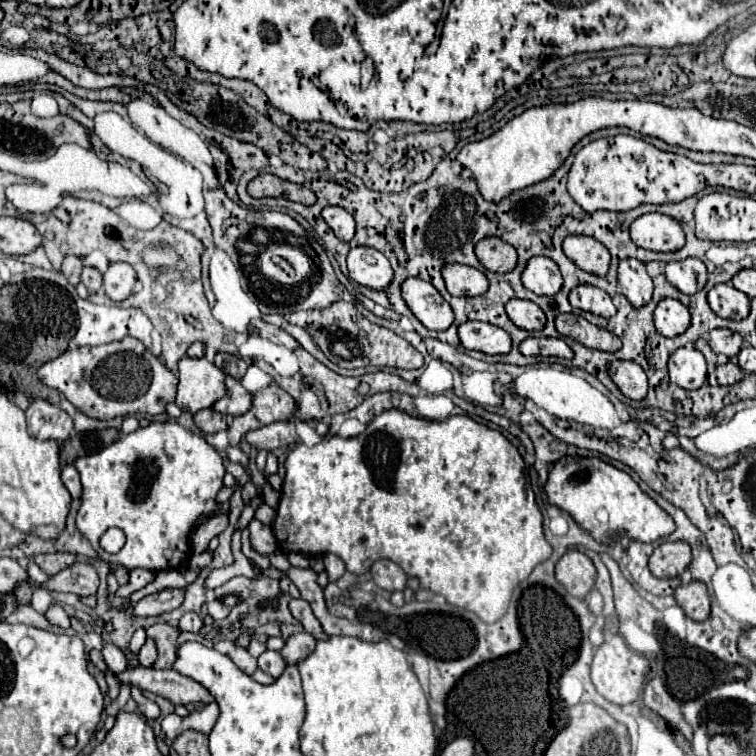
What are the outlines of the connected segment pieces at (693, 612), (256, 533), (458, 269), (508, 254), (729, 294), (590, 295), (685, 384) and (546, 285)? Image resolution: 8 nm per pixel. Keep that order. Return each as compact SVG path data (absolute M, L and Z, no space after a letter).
M689 582L689 584L681 584L675 590L675 600L677 604L683 608L683 612L693 618L695 622L703 622L709 618L709 592L707 586L703 586L703 582Z
M251 520L249 524L249 532L251 532L251 544L255 550L259 550L261 554L267 554L271 556L275 550L277 550L277 544L275 544L275 536L273 536L273 530L269 524L263 524L259 520Z
M465 264L445 266L443 278L451 296L481 296L489 288L487 276Z
M483 238L475 246L475 254L487 270L497 272L497 274L511 272L517 264L515 248L503 242L501 238Z
M729 282L717 284L709 290L709 306L719 318L729 320L743 320L749 316L749 298L739 294Z
M589 284L573 288L569 294L569 302L573 308L579 308L579 310L591 312L595 316L603 316L603 318L615 316L615 312L617 312L611 296Z
M679 348L669 358L669 378L685 390L697 390L707 380L705 358L695 348Z
M545 256L531 258L521 280L527 290L531 290L535 294L543 294L543 296L553 296L563 286L559 268L555 266L555 262L551 258L545 258Z

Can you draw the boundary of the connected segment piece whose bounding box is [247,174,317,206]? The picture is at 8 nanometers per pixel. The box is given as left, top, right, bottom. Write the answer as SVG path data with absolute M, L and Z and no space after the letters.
M259 174L255 180L249 182L247 192L253 198L265 198L265 196L287 198L287 200L301 202L301 204L307 204L307 206L317 202L315 194L309 188L305 188L301 184L293 184L293 182L281 180L281 178L273 176L273 174Z

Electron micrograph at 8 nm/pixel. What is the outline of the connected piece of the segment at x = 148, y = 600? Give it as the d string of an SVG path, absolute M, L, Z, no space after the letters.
M161 590L151 596L145 596L131 608L131 616L159 616L179 608L183 602L183 590Z

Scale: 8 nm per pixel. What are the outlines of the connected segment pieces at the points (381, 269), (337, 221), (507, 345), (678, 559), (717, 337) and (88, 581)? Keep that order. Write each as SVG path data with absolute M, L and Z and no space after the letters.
M357 246L347 256L349 278L371 290L387 290L393 280L393 268L389 260L375 248Z
M327 206L323 210L323 218L329 224L329 228L335 232L335 236L343 242L351 242L355 234L355 220L351 214L339 206Z
M487 322L461 324L459 338L465 350L479 350L485 354L507 354L511 350L511 336Z
M665 542L649 558L649 570L657 578L675 578L691 564L691 548L685 542Z
M711 330L709 332L709 346L713 348L715 354L725 354L727 358L733 358L739 354L741 346L743 346L743 338L733 332L733 330Z
M73 564L71 568L51 576L41 584L49 592L73 592L77 596L91 596L97 592L99 578L93 566L89 564Z

